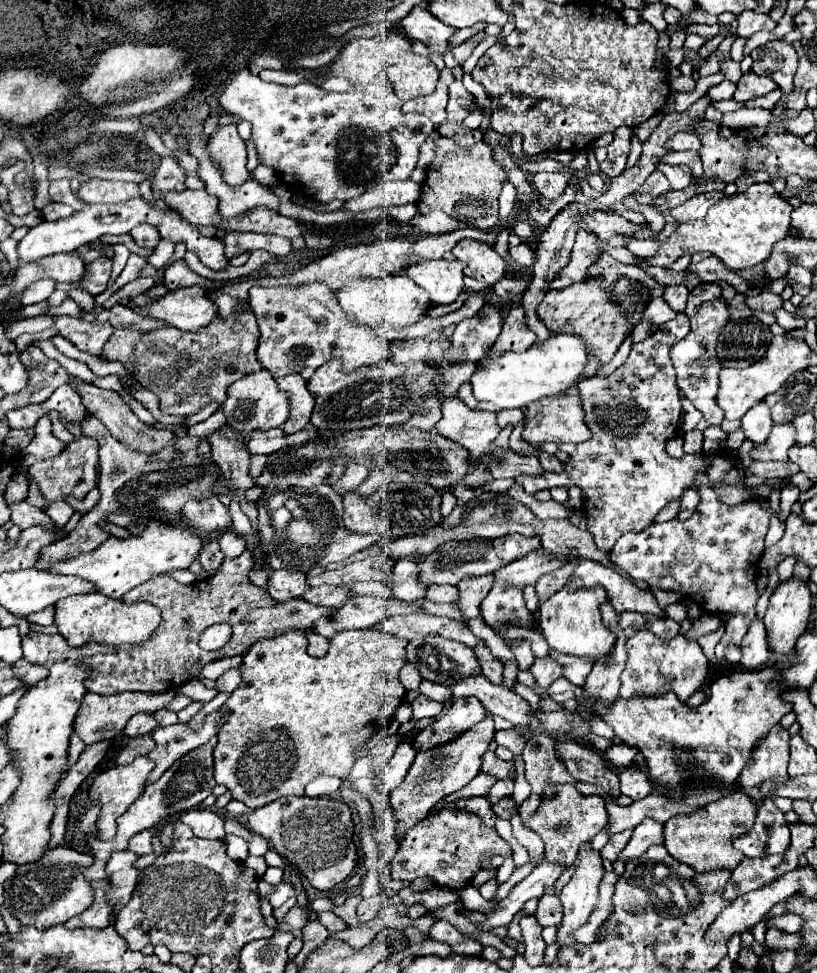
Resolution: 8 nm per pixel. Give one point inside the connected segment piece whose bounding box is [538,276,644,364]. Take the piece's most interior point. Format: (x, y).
(587, 308)

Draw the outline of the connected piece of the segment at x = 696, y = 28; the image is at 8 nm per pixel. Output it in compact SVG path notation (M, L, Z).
M720 24L714 25L690 25L686 29L687 33L697 33L699 36L704 36L704 38L714 38L716 34L720 32Z

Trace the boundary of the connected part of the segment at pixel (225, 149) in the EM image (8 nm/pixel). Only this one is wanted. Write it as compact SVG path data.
M236 124L218 126L210 136L208 150L224 170L224 178L230 186L240 186L250 178L246 170L246 146L236 132Z

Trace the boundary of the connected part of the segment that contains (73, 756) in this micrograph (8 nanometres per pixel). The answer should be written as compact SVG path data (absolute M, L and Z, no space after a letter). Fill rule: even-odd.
M74 732L70 736L70 746L68 746L68 760L66 760L66 768L70 768L72 764L76 764L78 756L82 754L82 750L86 748L86 744L82 742L82 738L78 738L78 734Z

